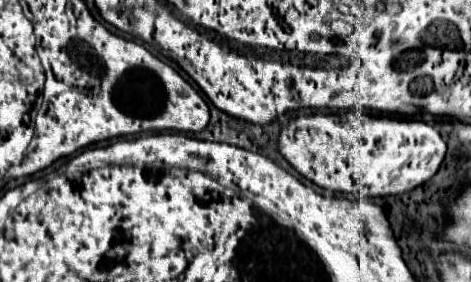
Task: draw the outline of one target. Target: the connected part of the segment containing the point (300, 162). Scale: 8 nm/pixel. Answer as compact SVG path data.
M347 111L331 115L307 115L287 123L279 137L283 157L309 181L331 191L358 193L361 197L399 195L429 181L441 167L447 145L441 135L423 121L377 117L365 111Z

